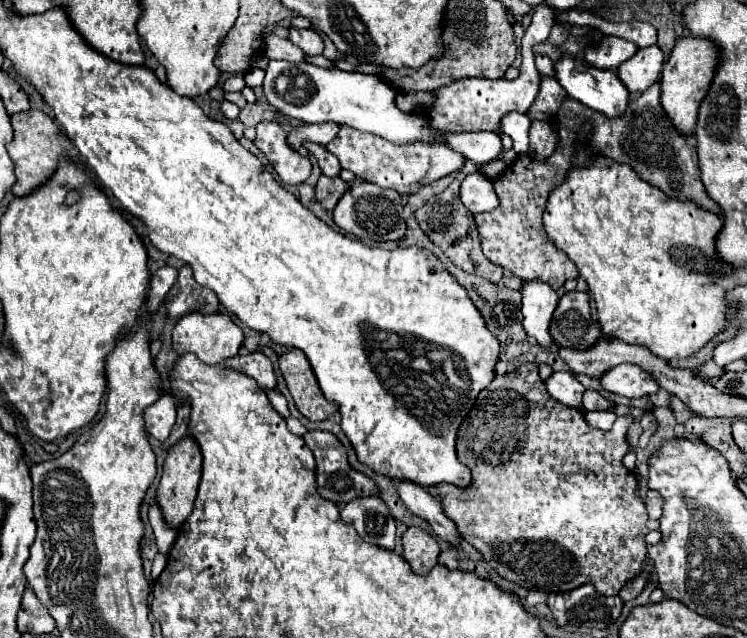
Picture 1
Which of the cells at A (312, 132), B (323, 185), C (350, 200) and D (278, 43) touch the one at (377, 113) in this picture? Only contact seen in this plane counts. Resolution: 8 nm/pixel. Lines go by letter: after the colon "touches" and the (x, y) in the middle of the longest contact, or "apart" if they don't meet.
A: touches (321, 122)
B: apart
C: apart
D: touches (287, 60)

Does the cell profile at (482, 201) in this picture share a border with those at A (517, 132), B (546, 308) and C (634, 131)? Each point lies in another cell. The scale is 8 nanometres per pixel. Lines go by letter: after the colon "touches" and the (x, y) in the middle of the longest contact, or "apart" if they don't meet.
A: apart
B: apart
C: touches (498, 201)

